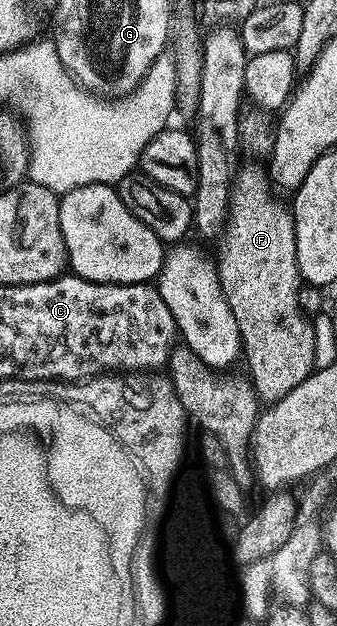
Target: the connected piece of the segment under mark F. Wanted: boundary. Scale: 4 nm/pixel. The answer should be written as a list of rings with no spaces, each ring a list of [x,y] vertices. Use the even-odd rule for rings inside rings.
[[[244,187],[231,192],[231,211],[226,226],[224,257],[218,261],[222,293],[238,321],[242,340],[242,353],[252,369],[250,382],[265,404],[273,405],[286,397],[296,385],[307,379],[316,362],[316,331],[304,320],[300,299],[296,290],[302,287],[298,261],[296,260],[296,230],[291,210],[279,207],[270,196],[256,187]]]

